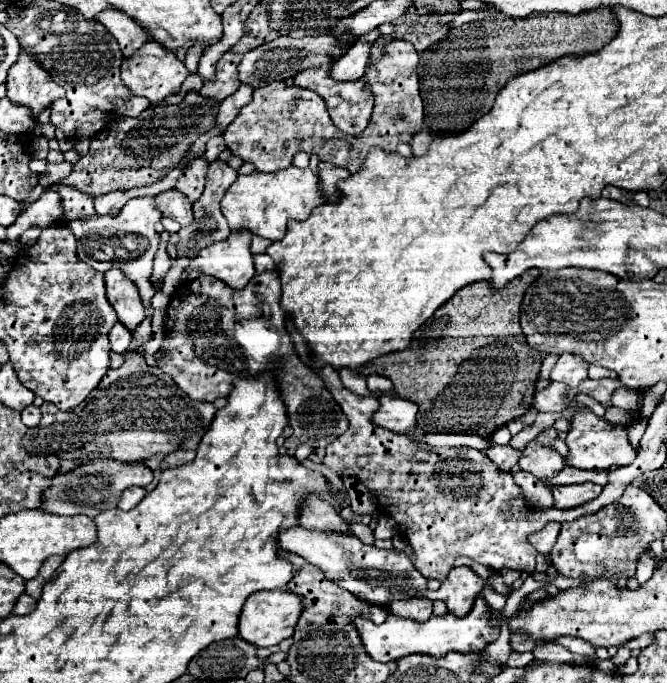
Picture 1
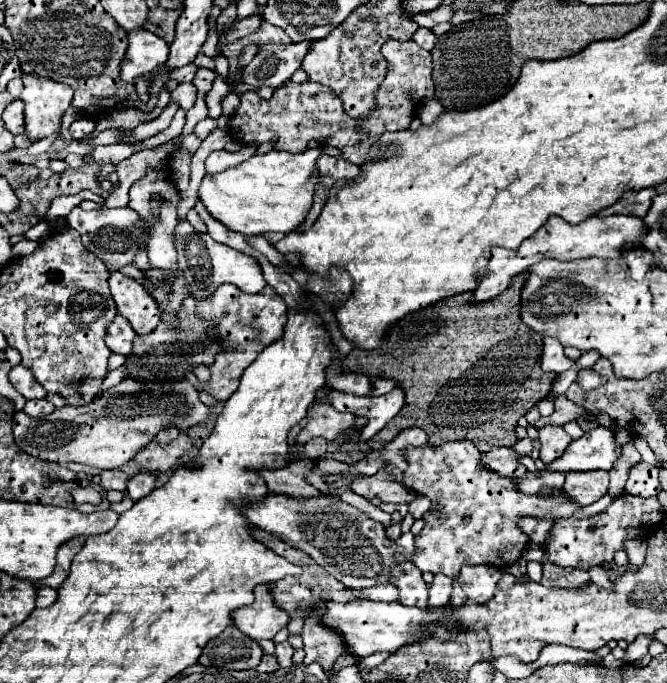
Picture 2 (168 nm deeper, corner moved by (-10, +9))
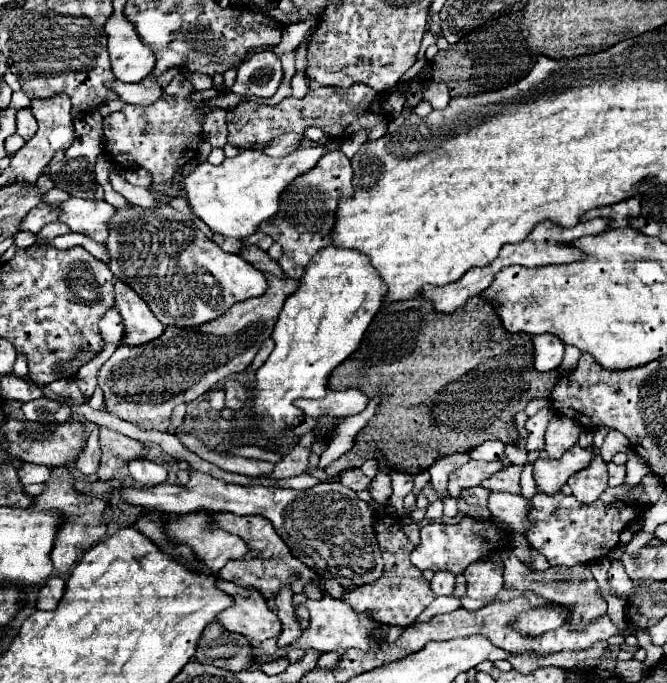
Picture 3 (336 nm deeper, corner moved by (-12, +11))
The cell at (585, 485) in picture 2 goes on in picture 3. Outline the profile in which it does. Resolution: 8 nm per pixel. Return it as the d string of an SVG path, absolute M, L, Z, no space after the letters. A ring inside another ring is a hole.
M596 456L588 468L572 474L568 478L568 486L572 488L572 494L582 504L592 504L598 500L598 496L608 488L608 470L606 462L602 462L600 456Z

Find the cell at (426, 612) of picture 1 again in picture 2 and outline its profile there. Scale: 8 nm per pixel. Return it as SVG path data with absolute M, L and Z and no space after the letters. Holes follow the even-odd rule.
M436 574L434 582L430 584L430 608L438 608L438 606L446 606L450 602L450 594L452 594L452 578L446 578L444 574Z

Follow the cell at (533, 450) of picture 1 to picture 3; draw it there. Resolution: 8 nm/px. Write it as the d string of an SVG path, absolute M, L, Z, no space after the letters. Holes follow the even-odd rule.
M554 416L546 428L546 454L548 458L560 458L568 448L578 442L580 424L576 420L568 420L566 416Z

